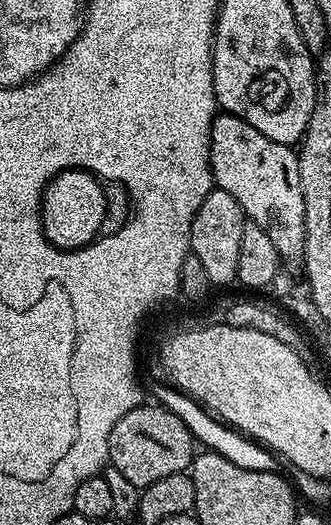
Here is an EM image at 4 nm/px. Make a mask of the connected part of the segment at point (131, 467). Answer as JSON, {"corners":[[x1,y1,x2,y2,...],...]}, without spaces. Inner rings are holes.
{"corners":[[151,406,130,409,130,413,114,425,108,446,108,463,141,489,149,487,154,481,162,481,162,477,187,472,194,458,194,438,186,425,164,406]]}

